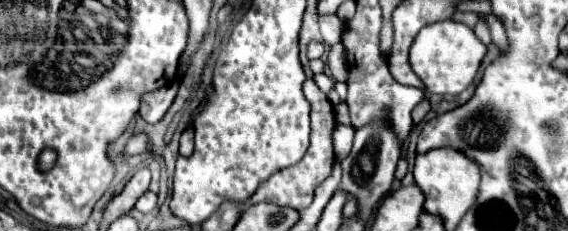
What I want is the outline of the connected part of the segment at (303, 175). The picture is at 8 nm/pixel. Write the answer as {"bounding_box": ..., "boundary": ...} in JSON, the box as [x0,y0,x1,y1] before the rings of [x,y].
{"bounding_box":[248,79,336,211],"boundary":[[[306,79],[304,83],[304,97],[308,99],[308,103],[312,105],[312,133],[310,133],[310,147],[306,151],[306,155],[302,157],[300,163],[282,169],[278,173],[274,173],[268,181],[264,181],[256,193],[248,199],[248,203],[276,203],[276,205],[286,205],[292,207],[296,211],[306,209],[312,203],[314,197],[314,189],[330,175],[332,165],[336,161],[334,157],[334,143],[332,143],[332,131],[336,127],[336,117],[334,117],[334,107],[328,101],[328,97],[318,89],[318,85],[314,83],[314,79]]]}

